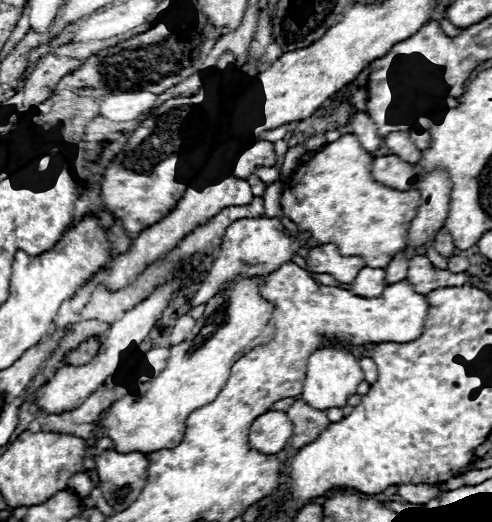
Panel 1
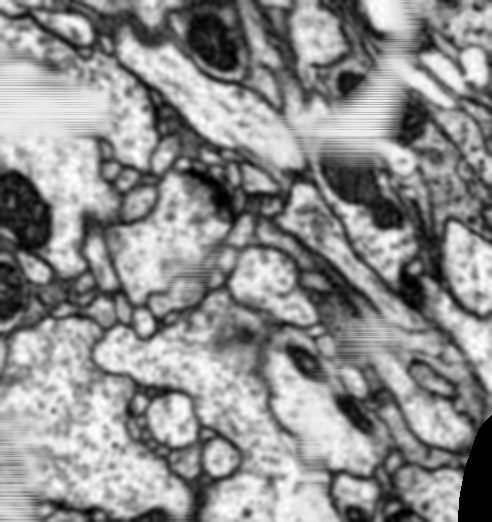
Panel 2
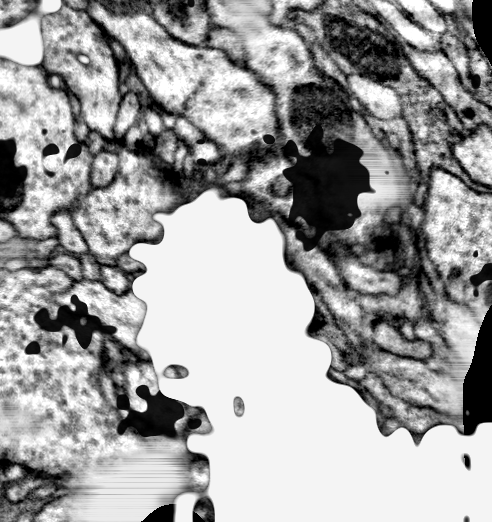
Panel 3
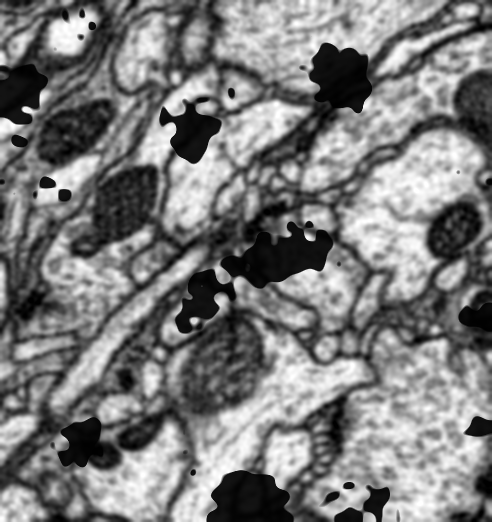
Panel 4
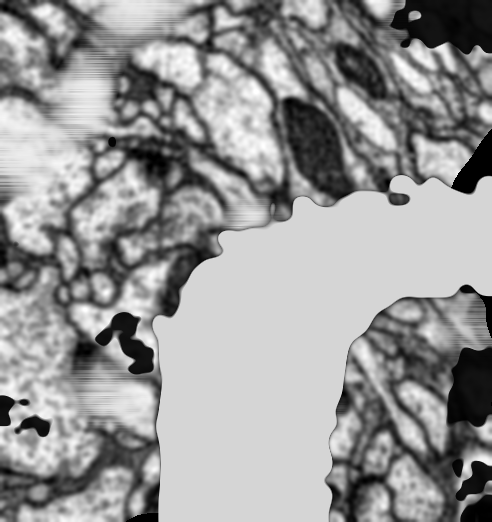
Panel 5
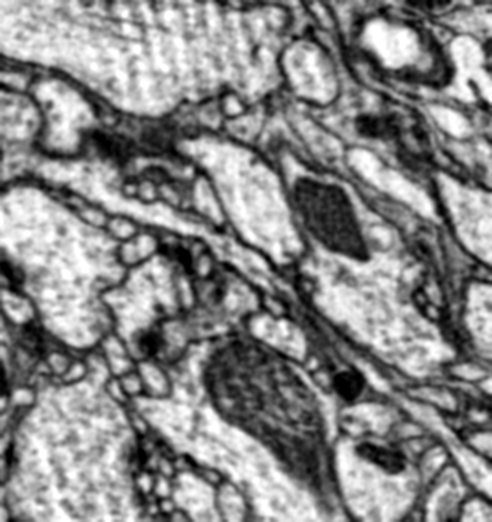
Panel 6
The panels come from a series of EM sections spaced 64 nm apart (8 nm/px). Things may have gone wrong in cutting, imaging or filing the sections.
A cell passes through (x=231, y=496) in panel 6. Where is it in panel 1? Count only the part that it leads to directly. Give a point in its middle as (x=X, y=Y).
(x=270, y=432)

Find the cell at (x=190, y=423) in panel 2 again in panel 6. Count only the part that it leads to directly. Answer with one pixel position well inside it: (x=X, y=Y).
(x=195, y=496)

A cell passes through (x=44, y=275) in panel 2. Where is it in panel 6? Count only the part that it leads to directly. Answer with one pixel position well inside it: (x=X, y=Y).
(x=20, y=311)

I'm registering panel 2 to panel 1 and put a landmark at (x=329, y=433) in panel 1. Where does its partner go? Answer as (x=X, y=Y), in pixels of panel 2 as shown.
(x=168, y=467)

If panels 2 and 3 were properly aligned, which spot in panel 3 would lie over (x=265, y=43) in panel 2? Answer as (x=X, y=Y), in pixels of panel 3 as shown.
(x=230, y=1)

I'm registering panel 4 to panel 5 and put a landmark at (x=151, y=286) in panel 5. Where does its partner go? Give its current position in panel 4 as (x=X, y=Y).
(x=278, y=349)

